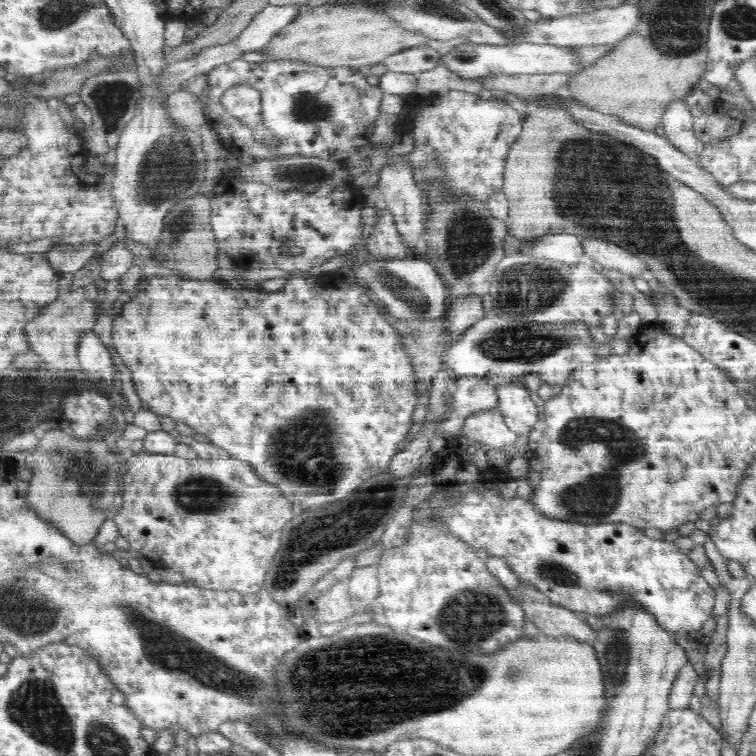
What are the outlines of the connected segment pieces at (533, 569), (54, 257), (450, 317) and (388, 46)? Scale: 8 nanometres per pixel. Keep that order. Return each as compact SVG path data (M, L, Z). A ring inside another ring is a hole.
M494 469L482 470L479 482L474 487L454 484L450 488L440 488L426 501L416 504L412 516L421 524L439 522L472 549L483 549L490 556L504 558L507 566L521 582L536 587L553 604L578 612L584 610L588 614L604 618L610 612L636 603L655 618L660 628L688 640L697 640L696 634L700 632L704 622L712 617L717 592L700 575L701 569L687 553L681 551L672 541L648 538L643 531L625 523L584 525L546 518L529 500L522 500L518 496L510 500L503 499L498 487L502 479L504 475ZM443 500L446 500L446 508L441 508Z
M88 242L82 248L58 248L56 245L43 257L48 261L48 265L55 270L57 274L74 273L76 270L84 268L94 256L97 249L96 242Z
M468 294L468 296L460 296L458 300L452 302L446 317L443 319L448 320L449 343L458 340L464 330L468 330L472 324L484 316L485 312L482 309L481 297Z
M352 3L350 5L320 5L319 8L302 11L288 26L285 26L268 42L263 50L268 61L272 60L300 60L304 64L323 67L347 66L353 70L369 68L373 64L382 63L383 60L396 52L416 46L428 46L429 41L423 34L404 30L397 22L386 15L384 5L370 5L370 3Z

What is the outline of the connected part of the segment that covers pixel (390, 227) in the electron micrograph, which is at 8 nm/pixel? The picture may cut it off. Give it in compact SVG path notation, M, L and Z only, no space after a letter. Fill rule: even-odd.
M382 203L378 205L378 222L368 236L367 249L369 257L374 259L406 259L413 254L396 230L390 211Z

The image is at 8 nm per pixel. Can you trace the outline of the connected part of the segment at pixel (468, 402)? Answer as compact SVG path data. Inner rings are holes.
M458 377L456 390L452 394L451 406L453 406L453 410L448 418L442 421L440 432L458 436L470 414L480 412L480 410L498 408L496 387L490 386L487 378Z

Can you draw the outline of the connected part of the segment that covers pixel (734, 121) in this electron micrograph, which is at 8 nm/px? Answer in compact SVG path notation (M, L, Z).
M696 85L693 88L694 90L690 91L690 94L684 98L684 101L690 109L691 116L693 117L693 130L700 142L709 144L730 138L733 134L738 134L738 132L742 131L742 128L748 122L752 122L752 119L746 116L746 113L742 109L738 109L736 105L723 102L719 98L713 99L706 93L698 90Z

